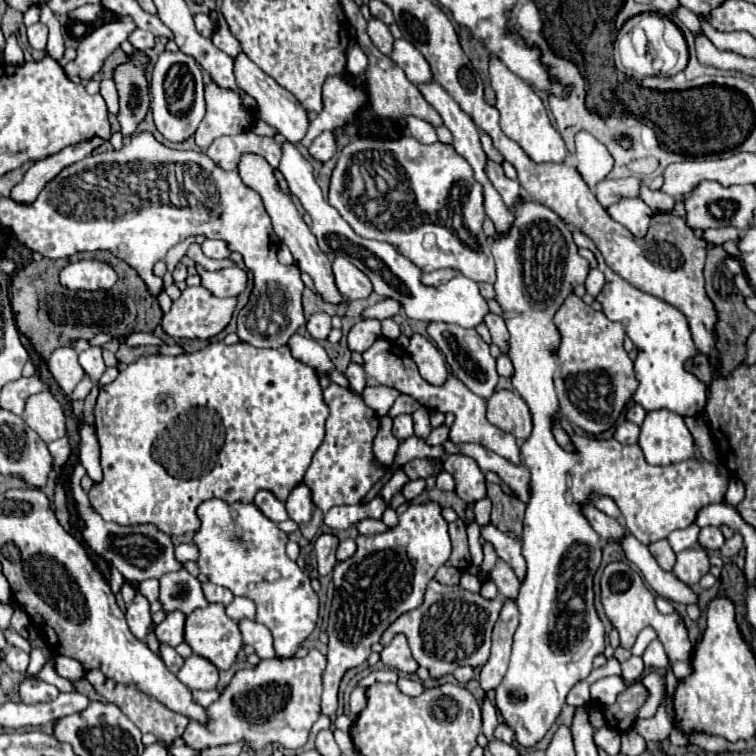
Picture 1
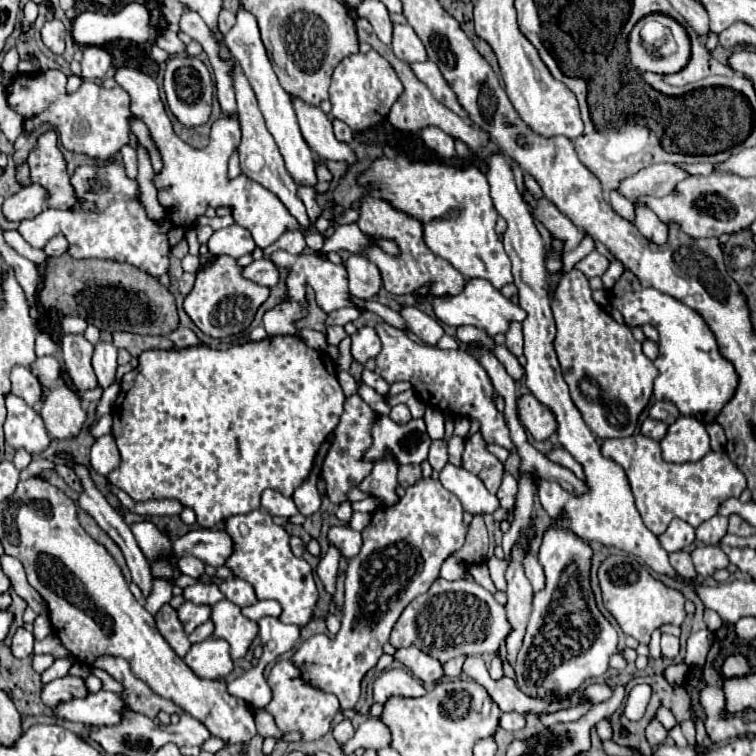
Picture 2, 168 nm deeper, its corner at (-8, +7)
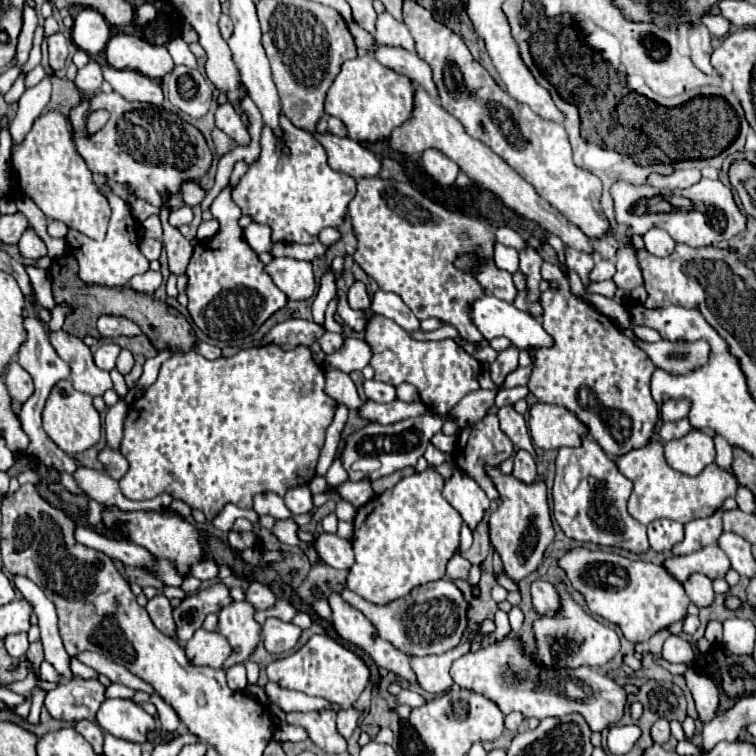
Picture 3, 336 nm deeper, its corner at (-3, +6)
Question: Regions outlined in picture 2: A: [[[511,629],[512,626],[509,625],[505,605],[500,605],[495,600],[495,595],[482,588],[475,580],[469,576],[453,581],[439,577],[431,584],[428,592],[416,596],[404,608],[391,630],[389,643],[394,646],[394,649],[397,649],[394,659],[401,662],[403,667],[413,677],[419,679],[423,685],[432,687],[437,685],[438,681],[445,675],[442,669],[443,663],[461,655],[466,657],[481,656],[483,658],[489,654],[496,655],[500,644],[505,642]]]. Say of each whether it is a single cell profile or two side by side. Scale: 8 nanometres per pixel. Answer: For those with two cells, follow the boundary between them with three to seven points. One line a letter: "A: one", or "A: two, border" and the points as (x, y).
A: two, border (397, 649), (399, 647), (415, 645), (442, 663)

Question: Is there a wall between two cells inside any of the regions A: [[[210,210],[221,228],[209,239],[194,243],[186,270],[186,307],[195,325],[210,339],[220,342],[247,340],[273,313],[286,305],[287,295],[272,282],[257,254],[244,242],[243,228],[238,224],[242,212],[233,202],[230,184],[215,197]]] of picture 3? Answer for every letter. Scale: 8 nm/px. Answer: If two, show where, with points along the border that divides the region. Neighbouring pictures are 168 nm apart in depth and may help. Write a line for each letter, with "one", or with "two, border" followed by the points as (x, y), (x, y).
A: one

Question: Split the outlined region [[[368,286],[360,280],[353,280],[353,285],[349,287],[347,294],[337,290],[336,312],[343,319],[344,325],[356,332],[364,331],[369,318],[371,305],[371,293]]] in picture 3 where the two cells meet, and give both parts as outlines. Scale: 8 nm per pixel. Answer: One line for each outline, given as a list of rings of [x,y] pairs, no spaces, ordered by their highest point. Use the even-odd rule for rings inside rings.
[[[353,280],[353,285],[347,291],[349,306],[353,309],[369,311],[371,305],[371,293],[368,286],[360,280]]]
[[[341,290],[336,292],[336,312],[343,319],[344,325],[356,332],[364,331],[367,326],[369,313],[366,310],[353,309],[349,306],[348,295]]]

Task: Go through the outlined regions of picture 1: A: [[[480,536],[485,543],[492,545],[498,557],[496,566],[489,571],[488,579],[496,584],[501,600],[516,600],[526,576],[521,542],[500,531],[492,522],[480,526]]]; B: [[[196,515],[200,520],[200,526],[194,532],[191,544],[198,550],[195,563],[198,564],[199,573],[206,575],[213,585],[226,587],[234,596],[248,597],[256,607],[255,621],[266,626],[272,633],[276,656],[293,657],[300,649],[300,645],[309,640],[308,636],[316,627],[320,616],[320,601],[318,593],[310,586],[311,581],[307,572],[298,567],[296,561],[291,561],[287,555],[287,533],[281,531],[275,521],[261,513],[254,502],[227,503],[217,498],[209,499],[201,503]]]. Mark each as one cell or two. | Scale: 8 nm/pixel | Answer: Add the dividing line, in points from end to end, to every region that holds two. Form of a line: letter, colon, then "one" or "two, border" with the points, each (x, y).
A: two, border (498, 558), (511, 568), (520, 582)
B: one

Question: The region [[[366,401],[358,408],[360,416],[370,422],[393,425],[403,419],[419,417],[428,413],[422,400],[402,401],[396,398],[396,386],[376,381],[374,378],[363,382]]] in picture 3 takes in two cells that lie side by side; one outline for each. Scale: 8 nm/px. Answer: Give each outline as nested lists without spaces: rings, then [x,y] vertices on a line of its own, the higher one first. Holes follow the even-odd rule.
[[[374,378],[363,382],[363,392],[366,400],[376,401],[377,403],[390,403],[396,399],[396,386],[376,381]]]
[[[399,398],[390,401],[390,403],[377,403],[376,401],[366,400],[363,406],[358,409],[362,418],[383,425],[393,425],[393,423],[399,423],[403,419],[425,415],[429,411],[422,400],[408,402]]]

